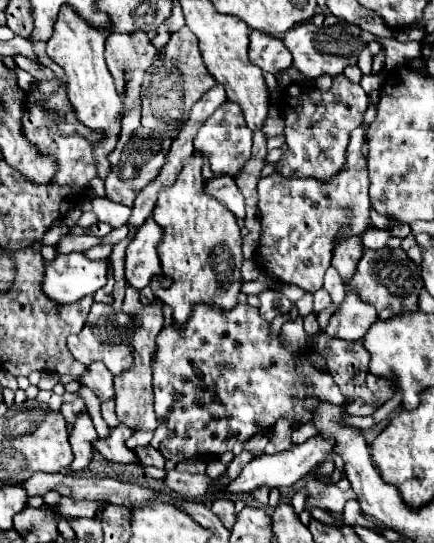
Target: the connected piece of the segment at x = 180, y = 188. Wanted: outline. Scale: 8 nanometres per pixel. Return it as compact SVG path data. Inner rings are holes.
M199 156L187 158L177 182L159 192L153 210L155 222L165 228L165 236L159 246L163 276L155 276L149 286L155 298L171 306L175 326L183 326L197 304L219 306L223 314L229 314L237 304L237 296L243 286L243 238L239 234L237 218L223 204L203 192L201 166L203 160ZM165 278L171 278L169 288L161 286Z

